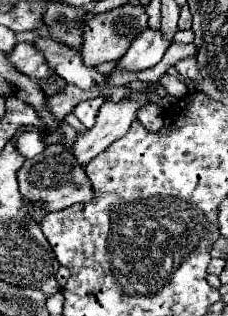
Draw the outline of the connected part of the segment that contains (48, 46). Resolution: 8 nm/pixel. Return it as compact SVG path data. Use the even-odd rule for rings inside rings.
M41 38L35 46L45 54L51 72L61 76L67 84L73 84L85 92L97 88L109 102L117 102L125 96L127 86L113 86L107 74L99 74L93 66L85 66L79 50L63 46L51 38Z

